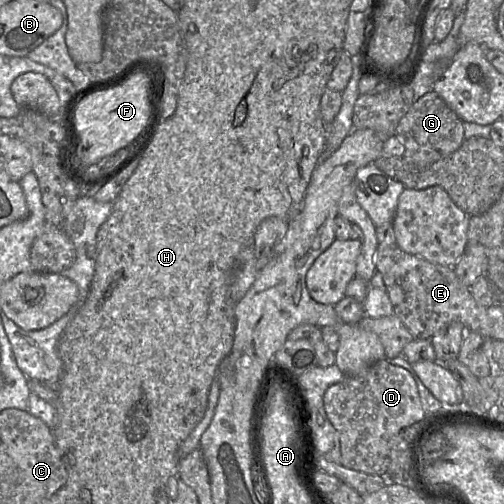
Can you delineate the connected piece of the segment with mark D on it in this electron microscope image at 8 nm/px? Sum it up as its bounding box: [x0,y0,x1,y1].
[323,359,426,476]

